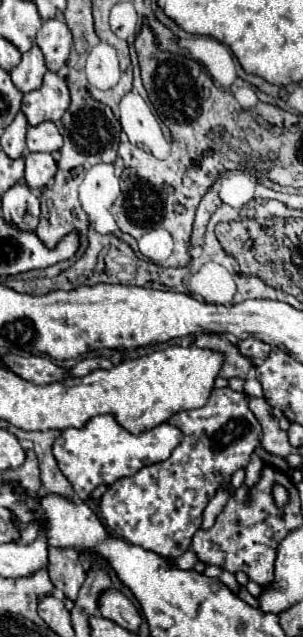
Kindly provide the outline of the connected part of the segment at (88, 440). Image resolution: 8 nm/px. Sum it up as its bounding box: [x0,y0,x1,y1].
[54,415,184,499]

